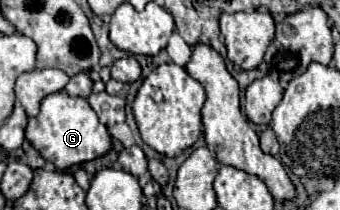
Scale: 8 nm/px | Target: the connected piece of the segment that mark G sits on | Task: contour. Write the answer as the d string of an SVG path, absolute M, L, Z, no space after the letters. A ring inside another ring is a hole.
M65 91L53 93L43 99L41 113L37 117L31 117L27 123L25 139L45 161L51 161L61 171L83 165L111 151L111 137L105 127L99 127L99 119L87 99L69 97Z

